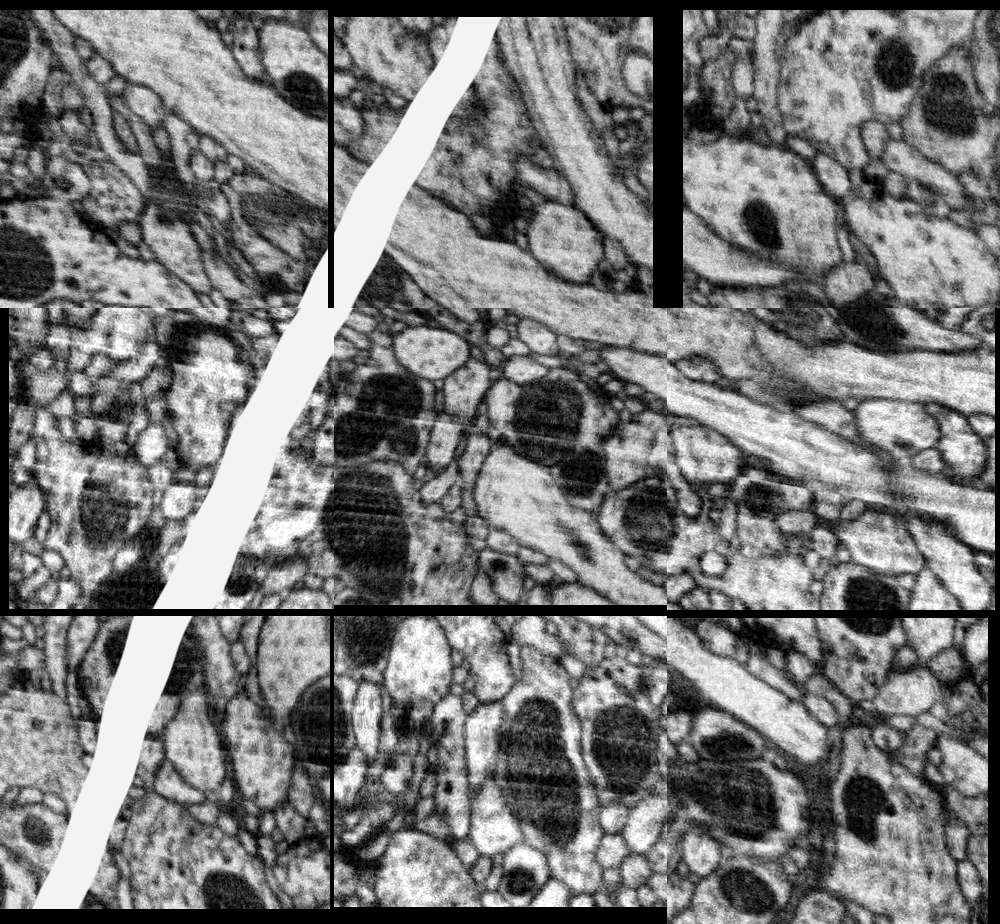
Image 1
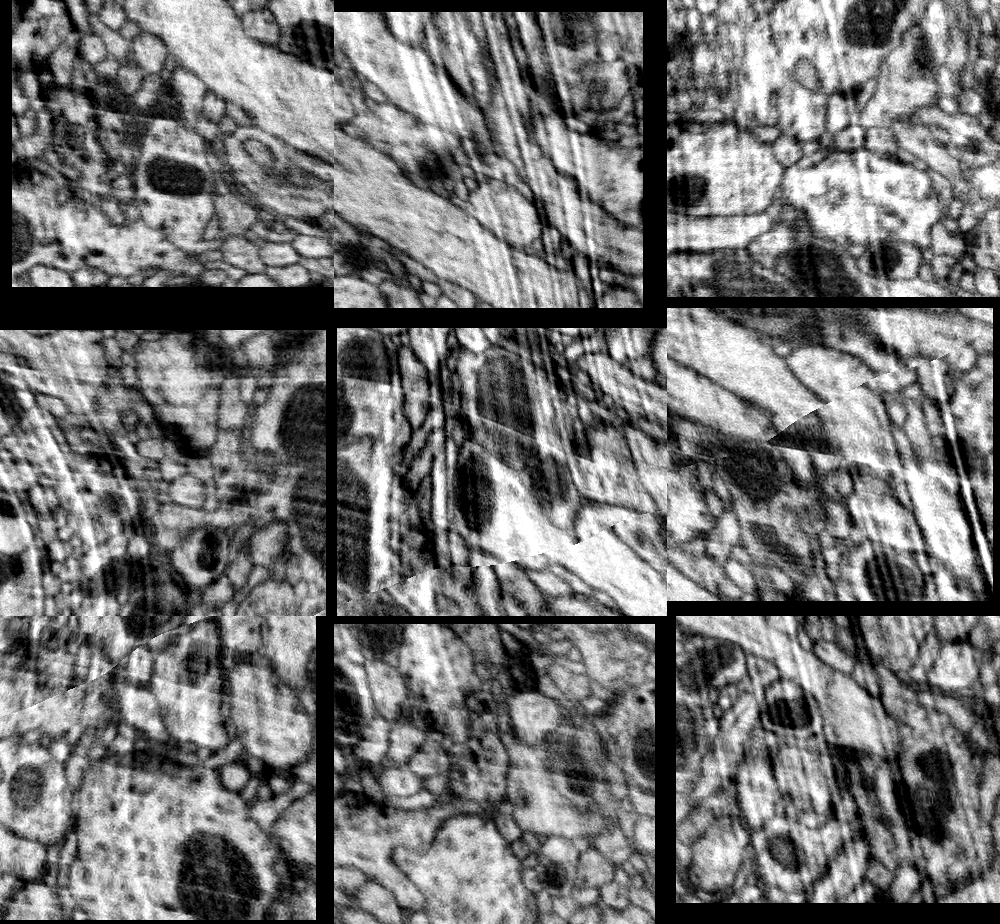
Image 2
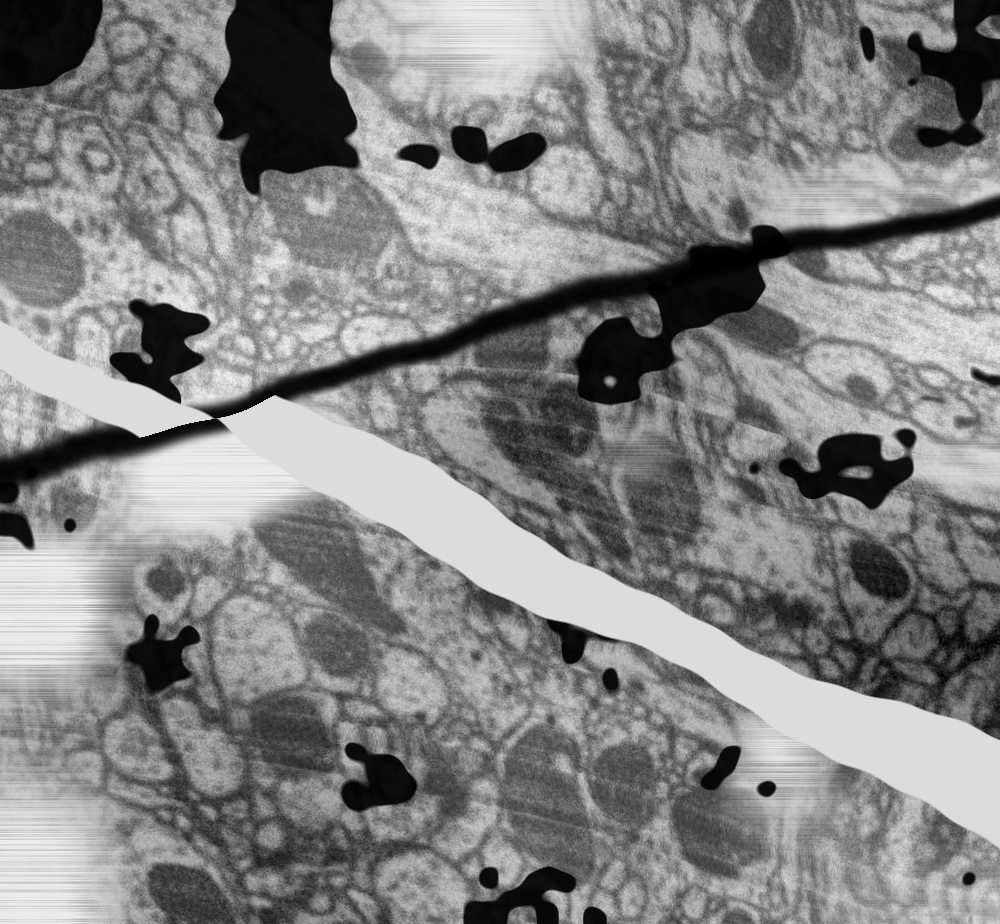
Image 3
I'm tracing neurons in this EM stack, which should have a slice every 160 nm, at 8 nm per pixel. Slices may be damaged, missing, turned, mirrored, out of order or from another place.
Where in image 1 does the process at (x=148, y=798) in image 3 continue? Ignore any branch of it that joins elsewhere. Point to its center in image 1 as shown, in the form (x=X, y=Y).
(x=167, y=782)

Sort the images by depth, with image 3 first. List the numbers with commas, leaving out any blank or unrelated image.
3, 1, 2

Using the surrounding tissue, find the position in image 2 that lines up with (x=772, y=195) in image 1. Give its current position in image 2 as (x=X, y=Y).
(x=712, y=173)

